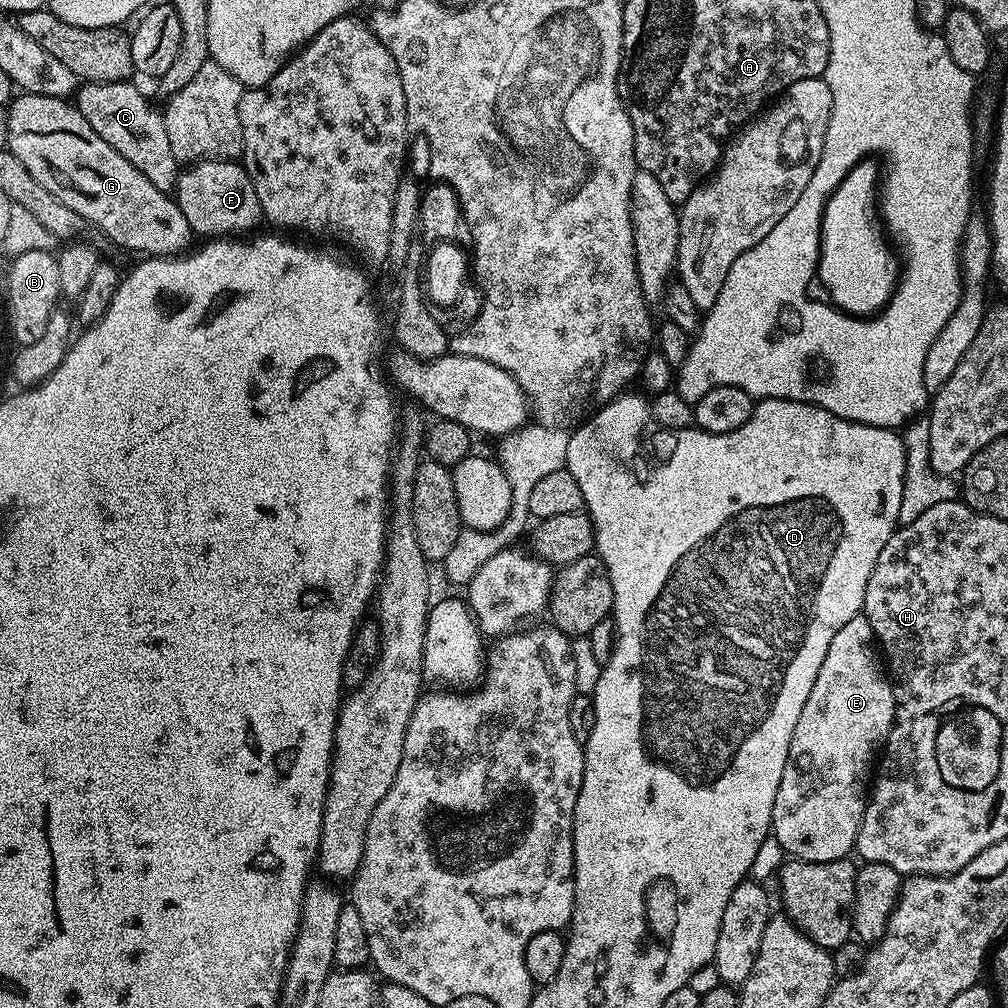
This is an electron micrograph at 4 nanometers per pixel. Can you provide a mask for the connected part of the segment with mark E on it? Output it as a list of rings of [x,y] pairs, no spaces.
[[[863,614],[850,618],[830,641],[830,650],[826,650],[818,678],[814,678],[814,687],[810,689],[810,698],[806,698],[806,706],[802,706],[802,714],[798,714],[798,726],[794,726],[794,738],[790,738],[786,770],[782,770],[782,782],[778,782],[778,794],[774,798],[770,829],[785,853],[797,860],[843,860],[856,847],[874,765],[888,739],[896,713],[892,681],[882,667],[873,640],[872,627]]]

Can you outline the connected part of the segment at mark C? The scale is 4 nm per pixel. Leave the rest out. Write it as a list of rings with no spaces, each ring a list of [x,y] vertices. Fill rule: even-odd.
[[[123,80],[122,82],[106,82],[105,84],[79,85],[74,96],[76,108],[94,126],[94,134],[102,138],[102,142],[109,144],[130,166],[142,170],[158,190],[171,193],[176,186],[176,179],[182,171],[181,165],[174,158],[174,150],[170,147],[170,137],[166,135],[166,122],[163,111],[155,108],[138,89],[135,83]]]

